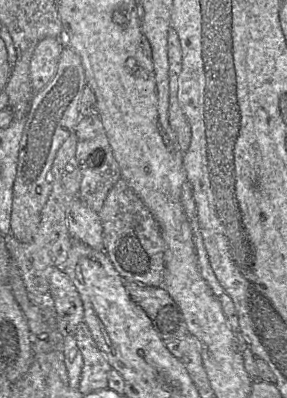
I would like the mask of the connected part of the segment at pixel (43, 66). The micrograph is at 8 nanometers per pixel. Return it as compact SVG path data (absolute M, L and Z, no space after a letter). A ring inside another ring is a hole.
M47 37L36 45L30 61L30 81L34 92L41 91L55 75L64 46L64 40L55 37Z

